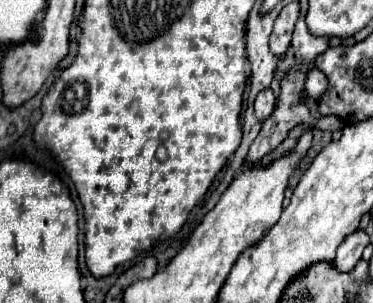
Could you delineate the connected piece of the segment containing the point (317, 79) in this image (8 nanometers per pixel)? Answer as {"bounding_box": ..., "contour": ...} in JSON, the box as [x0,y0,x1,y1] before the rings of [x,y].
{"bounding_box":[305,66,327,100],"contour":[[[313,66],[313,68],[309,70],[309,74],[307,74],[307,80],[305,80],[305,88],[307,88],[307,94],[309,94],[311,98],[319,100],[321,92],[325,92],[325,86],[327,86],[325,74],[323,74],[323,72],[321,72],[317,66]]]}

